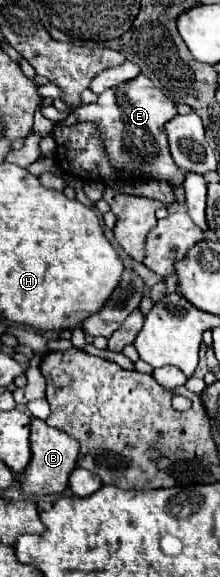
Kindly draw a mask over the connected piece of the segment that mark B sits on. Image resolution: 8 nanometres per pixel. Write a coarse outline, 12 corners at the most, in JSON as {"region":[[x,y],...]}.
{"region":[[31,420],[27,494],[57,494],[77,466],[79,442]]}

